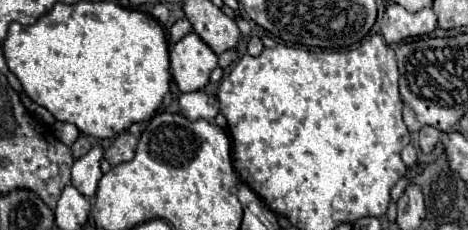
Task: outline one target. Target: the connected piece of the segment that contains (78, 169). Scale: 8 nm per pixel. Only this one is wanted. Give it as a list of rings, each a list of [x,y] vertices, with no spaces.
[[[95,145],[87,155],[83,155],[81,159],[75,161],[73,169],[71,169],[71,181],[73,187],[83,193],[87,199],[93,199],[97,193],[97,185],[99,179],[103,177],[101,173],[101,159],[103,159],[103,147]]]

